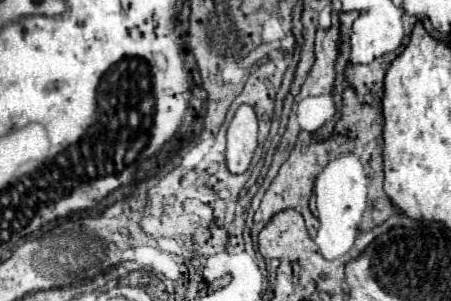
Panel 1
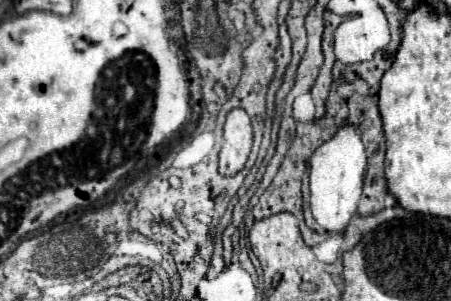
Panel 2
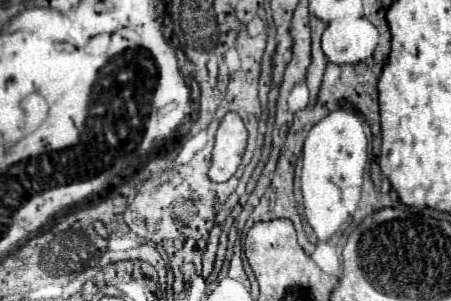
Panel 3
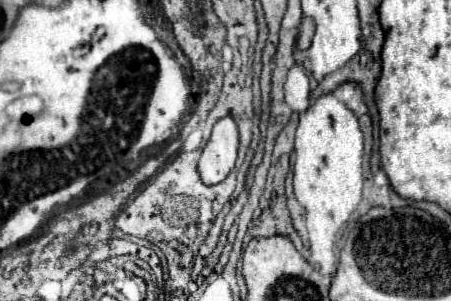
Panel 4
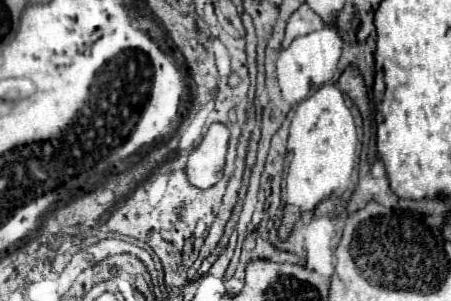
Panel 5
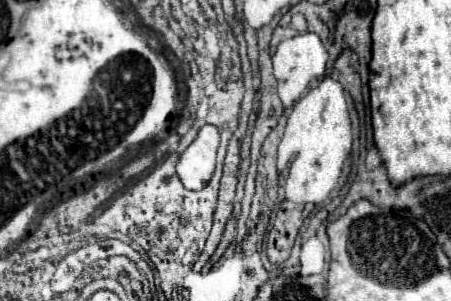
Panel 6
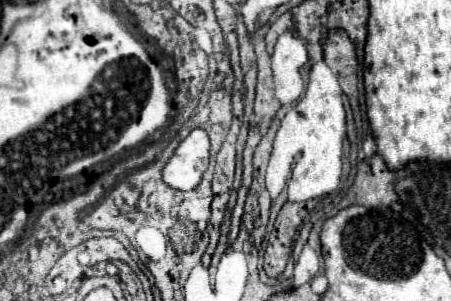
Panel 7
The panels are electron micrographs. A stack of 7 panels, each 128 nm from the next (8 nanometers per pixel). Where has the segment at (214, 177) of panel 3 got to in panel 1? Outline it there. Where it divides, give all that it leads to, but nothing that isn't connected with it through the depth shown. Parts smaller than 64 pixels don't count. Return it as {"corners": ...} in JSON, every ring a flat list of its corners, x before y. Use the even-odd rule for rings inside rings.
{"corners":[[242,104,230,126,228,126,228,146,226,146,226,168,232,174,242,174,250,166,254,150,258,146,258,120,250,106]]}

